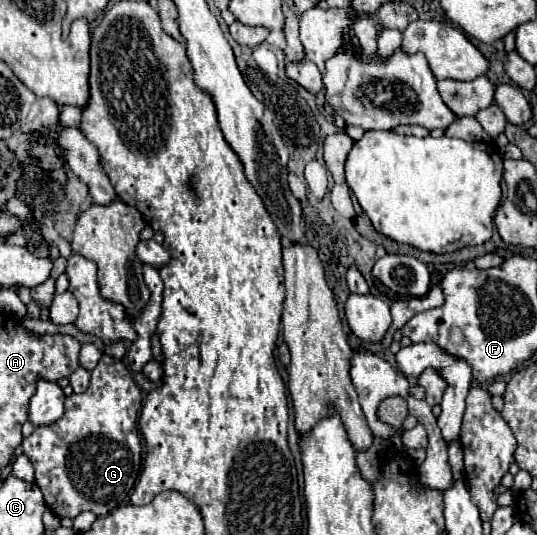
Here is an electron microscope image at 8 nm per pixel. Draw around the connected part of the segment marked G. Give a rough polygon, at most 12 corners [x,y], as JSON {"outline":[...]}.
{"outline":[[103,352],[23,438],[59,518],[107,516],[141,472],[141,388]]}

